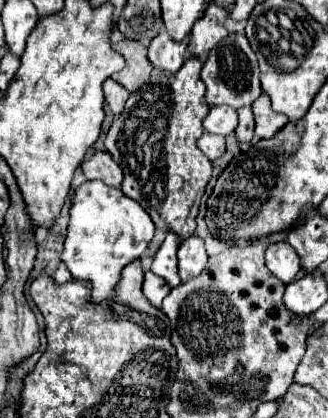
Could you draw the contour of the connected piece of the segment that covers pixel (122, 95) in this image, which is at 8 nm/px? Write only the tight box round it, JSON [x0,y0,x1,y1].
[103,79,129,115]

